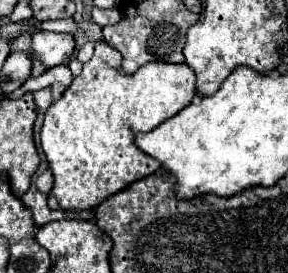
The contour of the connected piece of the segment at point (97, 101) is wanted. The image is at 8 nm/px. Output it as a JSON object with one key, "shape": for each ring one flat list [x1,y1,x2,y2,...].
{"shape":[[97,41,93,57,83,65,81,75,73,79,61,99,47,109,41,127,41,147,55,179,49,193,51,207,63,211,91,209,133,181,155,173,159,163,145,155,133,143,133,137,177,115,193,97,195,73,187,65,147,63,129,75,121,71,119,51,105,41]]}

